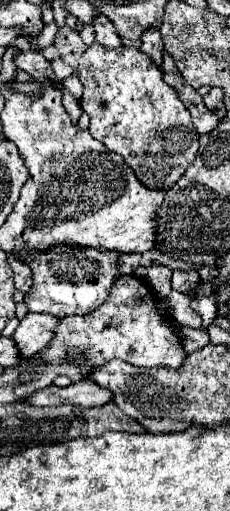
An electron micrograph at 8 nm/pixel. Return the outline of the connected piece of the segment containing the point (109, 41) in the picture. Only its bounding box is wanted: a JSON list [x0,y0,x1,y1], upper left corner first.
[91,16,123,48]

